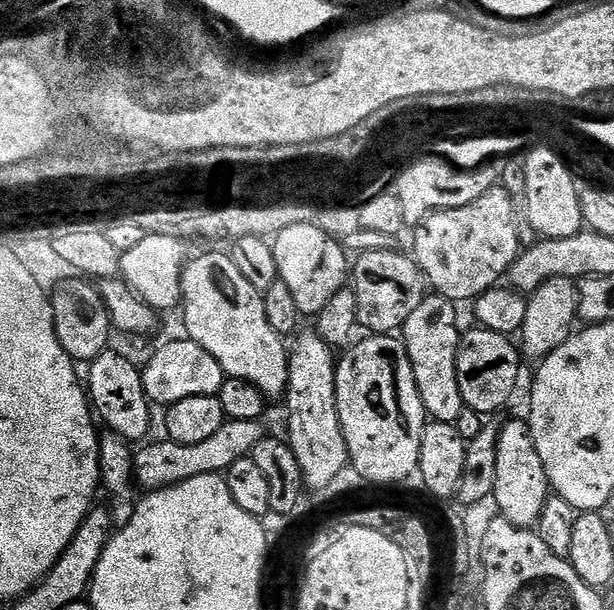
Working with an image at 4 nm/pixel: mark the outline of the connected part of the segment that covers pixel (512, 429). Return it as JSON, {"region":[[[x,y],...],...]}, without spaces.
{"region":[[[527,420],[503,422],[500,425],[496,447],[498,467],[494,474],[492,497],[500,508],[497,509],[499,516],[523,529],[535,526],[540,520],[542,507],[550,496],[550,486],[546,471],[542,467],[542,459],[538,459],[538,451],[534,447],[534,439],[532,432],[528,430]]]}

